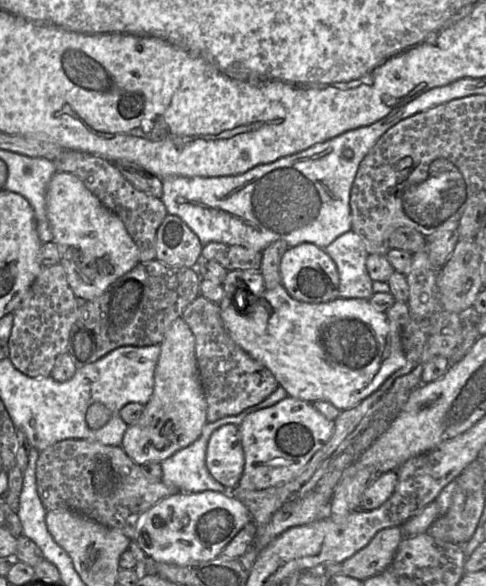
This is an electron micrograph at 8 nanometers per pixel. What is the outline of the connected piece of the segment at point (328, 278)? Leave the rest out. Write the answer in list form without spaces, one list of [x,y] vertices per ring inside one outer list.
[[[312,243],[289,247],[281,258],[280,275],[282,286],[296,300],[325,303],[339,298],[339,274],[336,264],[324,248]]]

